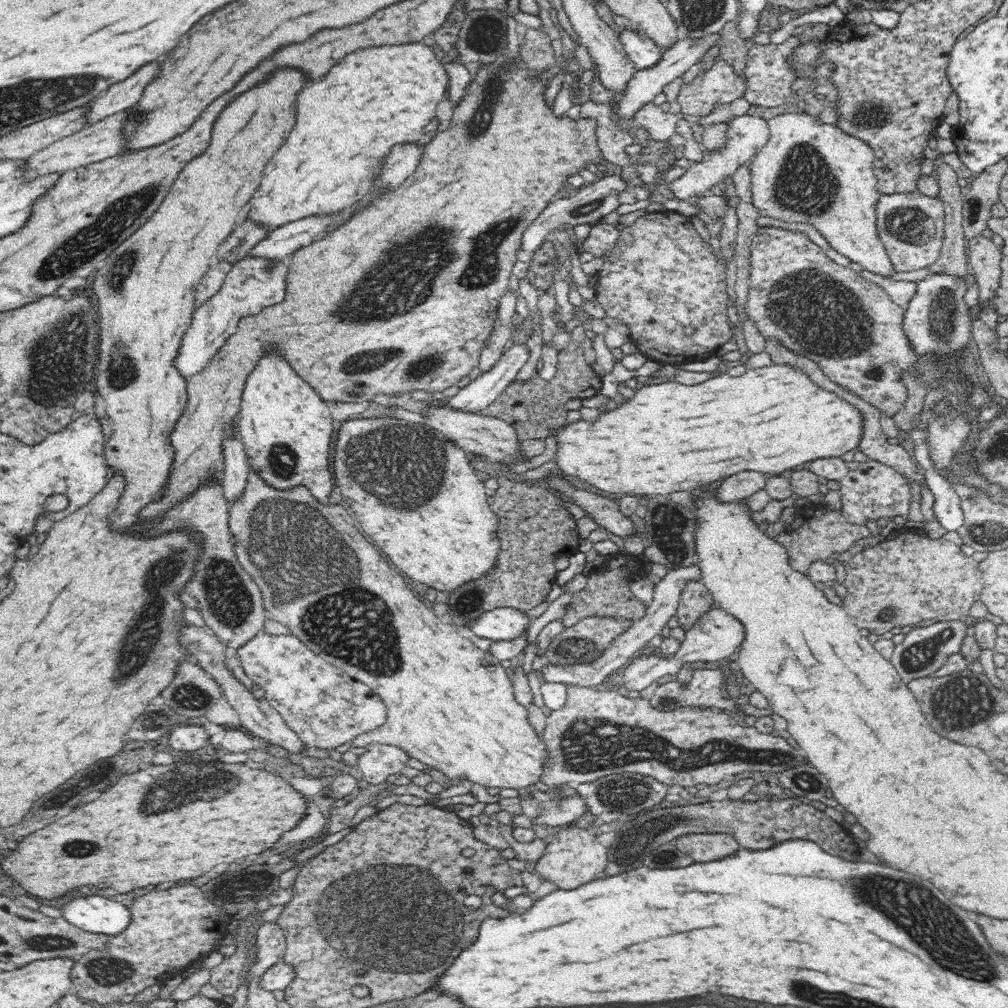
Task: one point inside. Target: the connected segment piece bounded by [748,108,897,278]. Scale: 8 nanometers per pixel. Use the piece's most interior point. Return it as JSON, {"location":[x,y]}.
{"location":[812,173]}

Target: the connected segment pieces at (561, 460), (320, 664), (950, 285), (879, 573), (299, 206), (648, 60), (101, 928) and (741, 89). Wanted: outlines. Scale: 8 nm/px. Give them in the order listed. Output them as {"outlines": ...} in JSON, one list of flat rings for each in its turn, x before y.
{"outlines":[[[772,364,766,366,766,368,748,369,744,376,730,376,725,373,700,383,687,386,671,379,664,379,664,382,661,380,646,381,644,386,636,390,636,394,625,400,622,406,616,404,610,410,608,408,602,410,602,414,598,416,596,422,586,422,585,419,580,418,568,424,560,424,560,426,548,428,550,429,550,434,546,437,551,436,558,440,556,442,557,450,552,458,558,467,558,474,567,479,576,478,576,480,582,480,582,482,586,482,590,486,596,486,598,490,611,492,611,494,616,494,617,496,618,494,645,497,667,496,671,492,680,492,680,490,694,491,696,488,704,486,704,484,732,476,732,474,742,472,742,470,756,470,756,472,762,472,762,474,787,474,797,468,804,467,806,463,812,462,812,460,841,457,848,450,855,450,856,446,858,446,858,440,860,440,860,434,862,434,860,411,856,407,850,406,850,403,844,402,842,398,838,398,834,392,828,392,828,390,824,392,822,388,812,384,810,378,806,378,806,374,802,374,800,370,796,370,792,366]],[[261,632,241,647,235,653,246,676,252,680,253,684,262,686,265,692,264,700,280,713,284,723,308,747,336,748,341,744,350,743,360,734,385,724,386,705,382,704,380,696,374,694,366,684,352,680,340,668,320,660,320,656,314,654,310,648,306,648,297,636,293,634,276,636]],[[930,272,917,282,917,293,906,307,903,328,917,354,956,354,970,342,971,317,964,303,969,277]],[[911,531,854,554,846,561,845,569,843,584,847,592,842,606,858,629,865,628,875,635,923,620,968,620,972,604,982,593,982,573,972,555,964,554,960,546,943,537,931,539]],[[412,42,410,44,399,45,384,45,384,46,372,46,364,49,360,49,351,52,349,55,344,56,342,60,332,67,332,70,320,78,320,82,314,82,312,86,306,86,300,94,298,94,298,118,296,118,296,126,292,128,292,132,288,134,288,140,282,144,282,148,270,158,270,164,266,166,264,170,264,178,262,178,262,184,258,188,258,192,254,194,252,202,248,202,245,213,250,220,253,220,256,224,265,224,266,226,277,229,282,224,288,222,294,222,304,218,306,216,312,216,312,214,330,214,330,212,338,212,346,206,352,206,354,202,361,200,372,188,372,178,374,174,380,172,380,166,384,164,384,158,386,156,380,156,380,154,386,154,392,146,396,144,402,144,402,142,416,142,418,140,418,134,424,126,430,124,430,120,434,118,434,110,438,106,444,97,446,97,448,87,450,86,450,79,447,70,445,70,445,62,438,57,438,51,435,50,433,45,426,45,425,43]],[[620,27,618,38,622,43,622,48,634,62,637,70,648,68,656,64,662,58,663,49,656,44,649,36,641,30]],[[101,895,75,896,59,909,70,924,94,934,117,935,130,924,128,906]],[[720,58,709,68,704,68,689,83,683,83,676,102,680,104,681,115,691,117,706,117,713,112,716,104,736,106,747,89,747,79,736,72,724,59]]]}

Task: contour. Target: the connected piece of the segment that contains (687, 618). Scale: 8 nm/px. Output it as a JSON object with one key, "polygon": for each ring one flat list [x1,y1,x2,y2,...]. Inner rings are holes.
{"polygon":[[702,579,688,580,684,586,677,616,684,631,688,631,702,614,711,609,714,600]]}

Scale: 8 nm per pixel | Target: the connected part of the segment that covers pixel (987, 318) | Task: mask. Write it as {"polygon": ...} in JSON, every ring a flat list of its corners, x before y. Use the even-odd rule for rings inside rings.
{"polygon":[[984,236,968,240,969,267,978,286,977,315,986,327,996,332,999,314,993,308,993,298,997,295,1001,277,1001,250]]}

